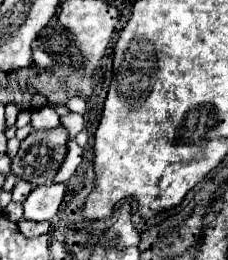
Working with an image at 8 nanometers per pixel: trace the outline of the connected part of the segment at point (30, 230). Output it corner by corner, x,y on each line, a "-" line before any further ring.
26,219
18,221
18,227
20,227
22,235
26,235
26,237
36,237
36,235
50,231
50,223
36,223
36,221
26,221

